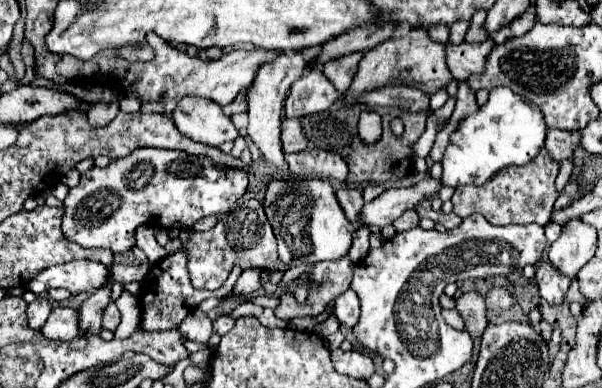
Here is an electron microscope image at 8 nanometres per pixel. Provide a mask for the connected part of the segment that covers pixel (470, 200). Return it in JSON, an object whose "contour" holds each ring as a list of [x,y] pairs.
{"contour":[[[541,148],[541,154],[537,154],[537,158],[533,158],[533,162],[529,162],[525,166],[507,166],[505,170],[499,170],[493,178],[489,178],[483,186],[455,188],[455,194],[451,198],[453,212],[457,212],[461,218],[467,218],[467,216],[479,212],[493,226],[531,224],[531,222],[545,226],[549,222],[553,204],[559,196],[555,190],[557,172],[559,172],[559,164],[547,154],[545,148]]]}

